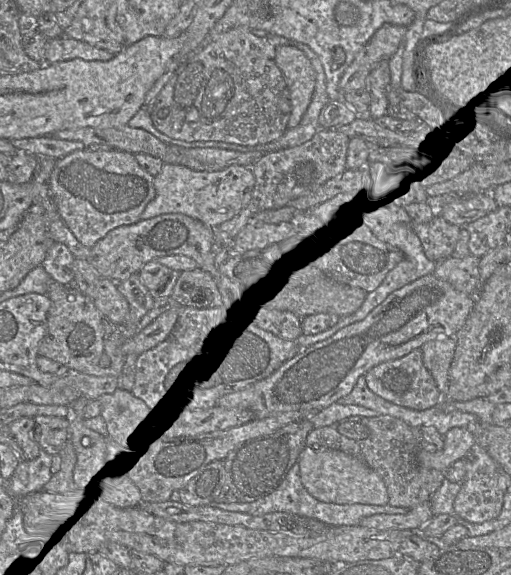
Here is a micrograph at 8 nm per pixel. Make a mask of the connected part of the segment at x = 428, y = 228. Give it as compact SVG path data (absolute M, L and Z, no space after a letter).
M439 213L427 223L410 219L410 228L419 238L425 256L435 263L452 256L461 230L460 226L449 223Z

